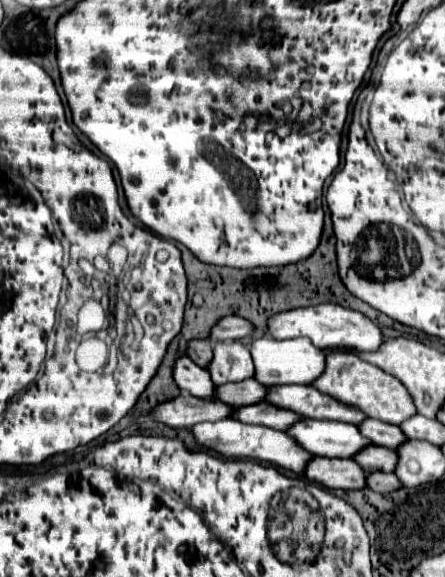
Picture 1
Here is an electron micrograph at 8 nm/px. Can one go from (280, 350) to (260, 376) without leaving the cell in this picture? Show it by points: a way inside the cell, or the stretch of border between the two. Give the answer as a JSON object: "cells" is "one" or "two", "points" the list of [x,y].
{"cells":"one","points":[[268,363]]}

